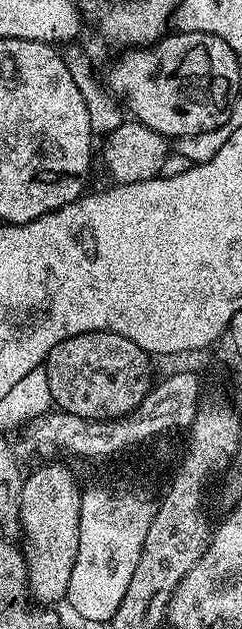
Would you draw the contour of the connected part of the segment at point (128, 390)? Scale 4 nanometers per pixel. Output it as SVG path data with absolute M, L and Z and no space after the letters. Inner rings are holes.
M97 331L67 337L49 351L45 370L54 404L62 412L90 421L115 421L131 413L152 387L152 358L125 335Z

